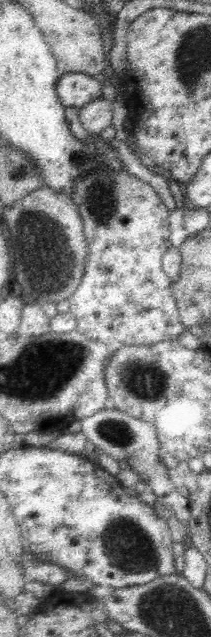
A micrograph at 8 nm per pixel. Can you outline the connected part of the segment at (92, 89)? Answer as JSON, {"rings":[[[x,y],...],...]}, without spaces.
{"rings":[[[60,73],[56,93],[64,110],[69,107],[81,108],[102,96],[102,83],[82,73]]]}

